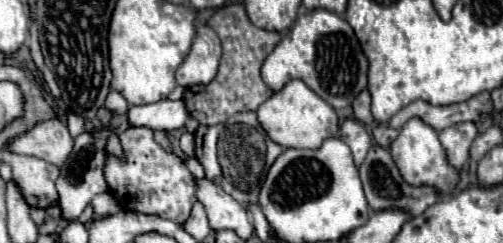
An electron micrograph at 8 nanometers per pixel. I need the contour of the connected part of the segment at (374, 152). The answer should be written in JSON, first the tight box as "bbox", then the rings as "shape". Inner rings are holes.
{"bbox":[359,144,441,216],"shape":[[[377,144],[371,146],[365,162],[359,166],[359,174],[361,174],[361,182],[363,182],[363,190],[365,190],[365,198],[369,202],[369,206],[373,210],[387,210],[387,208],[401,208],[407,210],[413,216],[423,214],[423,210],[427,210],[429,206],[433,206],[437,200],[441,200],[441,194],[433,188],[433,186],[409,186],[401,176],[399,170],[395,166],[395,162],[391,160],[391,154],[387,148],[381,148]]]}

